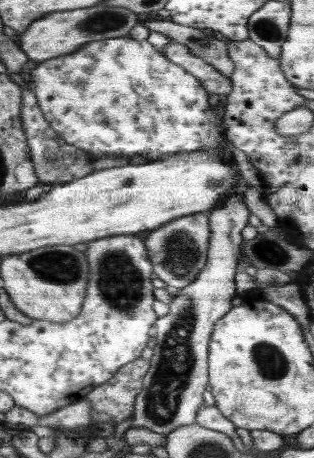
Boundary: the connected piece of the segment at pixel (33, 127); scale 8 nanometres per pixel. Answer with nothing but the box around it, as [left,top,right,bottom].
[20,84,95,187]

